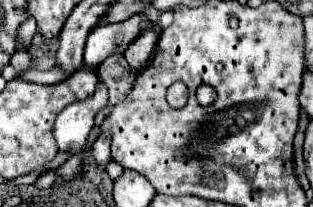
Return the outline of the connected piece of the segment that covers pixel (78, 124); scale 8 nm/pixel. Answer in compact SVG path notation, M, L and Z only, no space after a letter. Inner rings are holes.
M104 82L96 86L96 94L86 98L84 102L72 102L66 106L54 124L54 138L58 142L58 150L70 150L74 154L82 152L90 130L94 128L96 114L108 104L108 90Z

